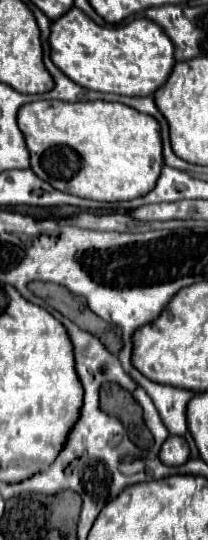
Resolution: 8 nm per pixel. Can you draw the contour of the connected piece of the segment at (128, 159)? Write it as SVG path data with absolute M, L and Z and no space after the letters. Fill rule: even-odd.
M33 101L21 107L17 121L31 151L31 169L65 193L95 201L131 201L147 195L161 175L161 125L123 103Z

